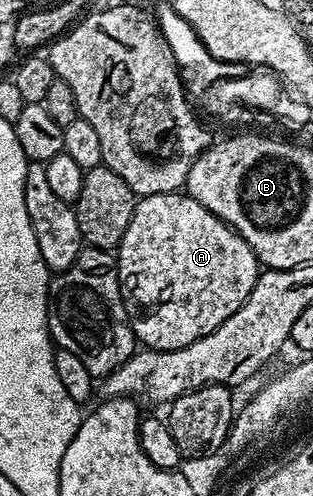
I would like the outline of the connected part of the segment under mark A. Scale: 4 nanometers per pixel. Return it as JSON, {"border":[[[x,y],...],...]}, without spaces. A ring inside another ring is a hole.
{"border":[[[169,191],[159,195],[144,195],[135,202],[132,221],[128,221],[128,229],[124,231],[124,237],[116,248],[116,270],[122,281],[122,300],[126,306],[126,315],[130,318],[130,327],[134,330],[135,340],[151,351],[175,351],[192,345],[192,341],[224,325],[224,321],[228,321],[228,317],[232,317],[232,313],[236,313],[236,309],[240,309],[244,301],[248,301],[248,293],[252,293],[260,274],[260,264],[248,241],[237,235],[234,228],[229,227],[223,219],[204,209],[204,205],[200,205],[200,201],[196,201],[191,195]]]}

